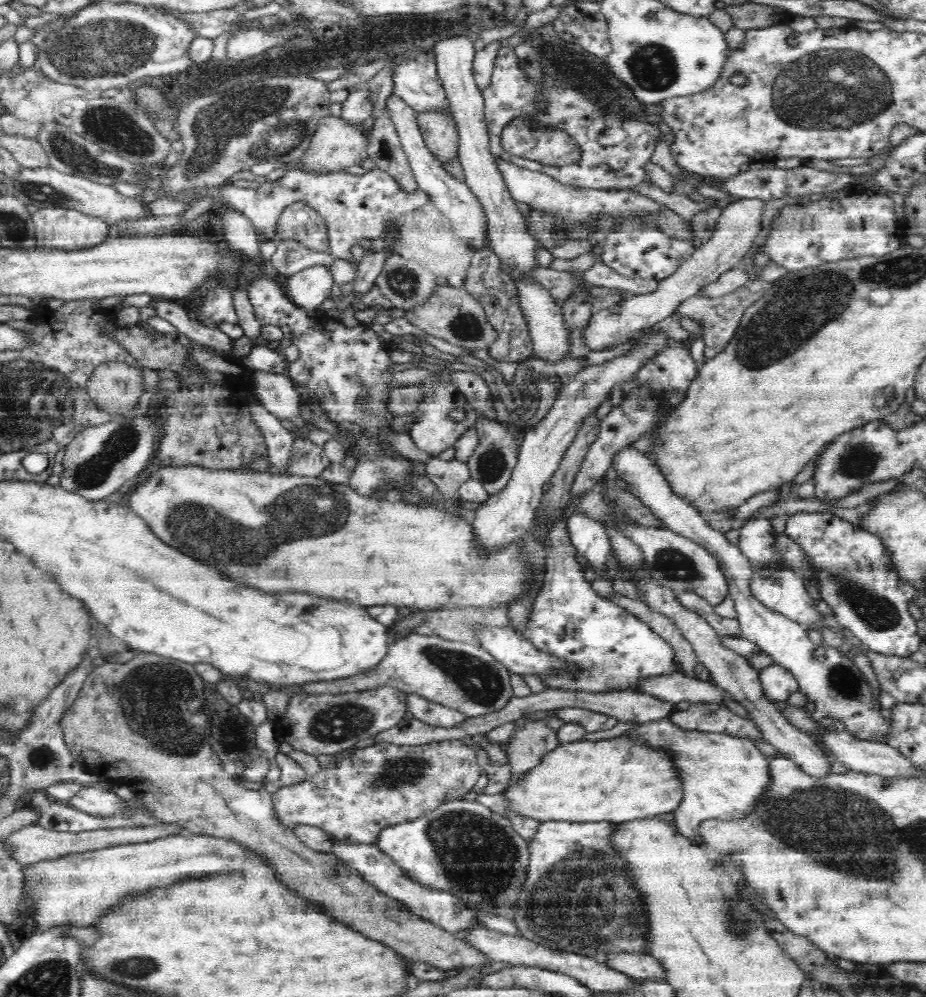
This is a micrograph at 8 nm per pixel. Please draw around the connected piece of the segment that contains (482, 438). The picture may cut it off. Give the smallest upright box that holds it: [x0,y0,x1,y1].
[468,414,519,496]

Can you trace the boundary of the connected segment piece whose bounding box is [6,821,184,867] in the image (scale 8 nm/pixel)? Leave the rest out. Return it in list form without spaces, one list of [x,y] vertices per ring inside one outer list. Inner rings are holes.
[[[159,822],[151,826],[132,826],[132,828],[100,828],[100,830],[86,830],[82,832],[56,832],[46,830],[39,825],[30,824],[12,833],[6,838],[7,844],[14,845],[14,855],[22,867],[39,860],[50,860],[53,857],[70,855],[71,852],[95,851],[101,848],[115,847],[123,844],[138,844],[152,842],[159,838],[166,838],[184,832],[183,826]]]

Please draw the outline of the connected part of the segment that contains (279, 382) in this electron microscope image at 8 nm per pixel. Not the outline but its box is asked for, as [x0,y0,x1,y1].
[249,370,302,419]

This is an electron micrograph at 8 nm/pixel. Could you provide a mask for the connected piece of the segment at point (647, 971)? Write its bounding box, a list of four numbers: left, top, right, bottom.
[603,953,665,981]

